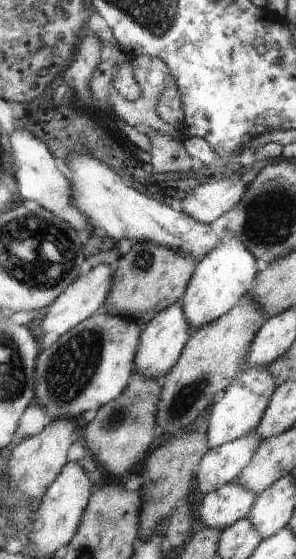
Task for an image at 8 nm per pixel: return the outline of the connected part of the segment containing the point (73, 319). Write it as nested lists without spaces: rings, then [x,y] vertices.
[[[108,264],[96,267],[88,277],[82,277],[74,285],[70,285],[70,289],[54,303],[54,307],[48,307],[46,319],[42,323],[42,329],[46,331],[44,347],[56,343],[72,327],[78,327],[86,319],[90,319],[94,314],[99,315],[104,310],[104,303],[108,299],[109,289],[112,287],[113,269],[114,267]]]

